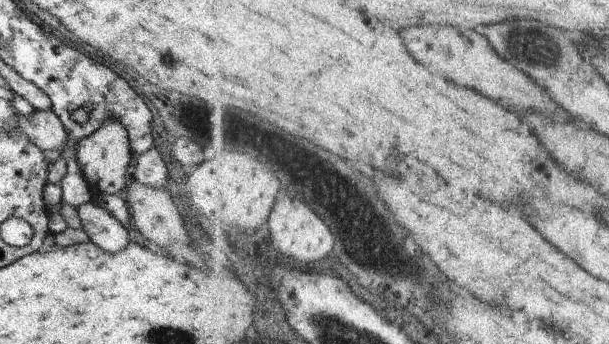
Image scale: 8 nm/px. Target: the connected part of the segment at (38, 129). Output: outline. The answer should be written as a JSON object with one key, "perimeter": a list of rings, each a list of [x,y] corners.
{"perimeter":[[[34,110],[27,117],[17,114],[17,123],[21,125],[25,137],[41,152],[51,150],[61,153],[65,149],[67,131],[50,110]]]}

